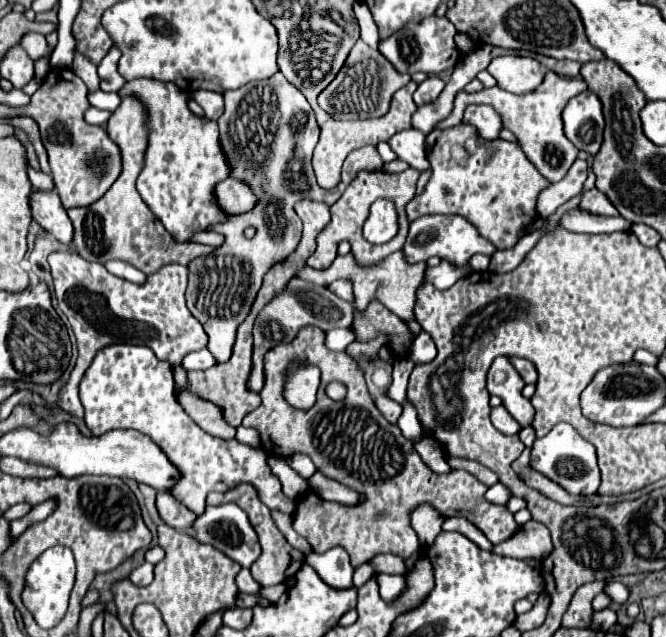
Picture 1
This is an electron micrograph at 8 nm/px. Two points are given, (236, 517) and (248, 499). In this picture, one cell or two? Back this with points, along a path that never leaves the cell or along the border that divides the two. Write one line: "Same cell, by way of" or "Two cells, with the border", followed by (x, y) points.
Two cells, with the border (206, 505), (217, 506), (225, 503), (236, 503), (247, 513), (251, 525), (257, 532), (261, 546), (261, 555), (259, 555), (259, 558), (250, 568)

